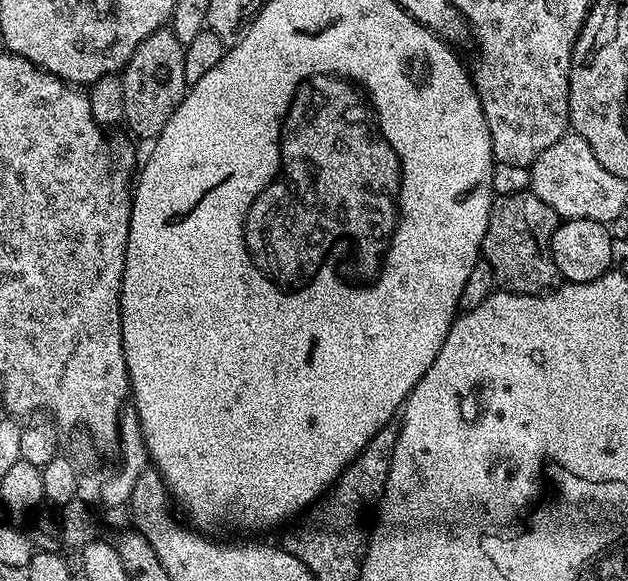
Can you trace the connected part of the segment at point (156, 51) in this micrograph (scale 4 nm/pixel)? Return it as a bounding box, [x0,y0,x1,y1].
[122,28,189,140]

